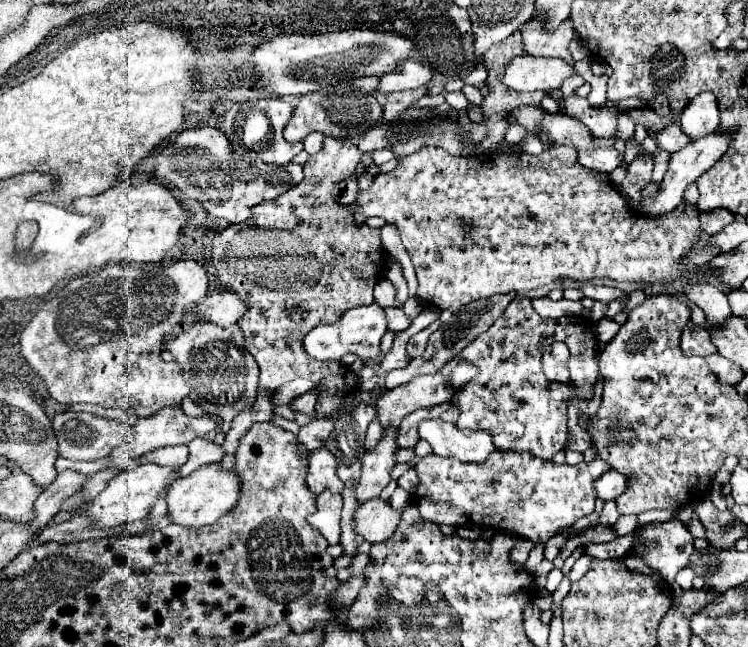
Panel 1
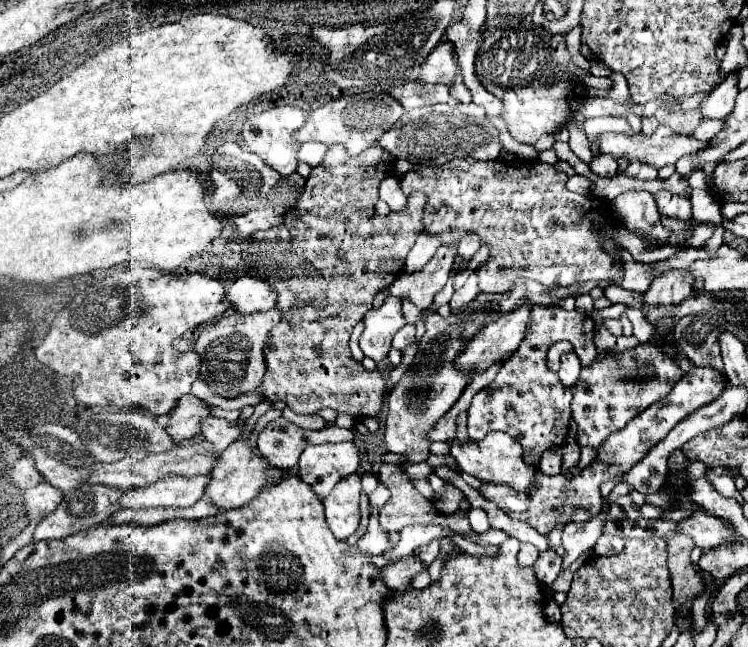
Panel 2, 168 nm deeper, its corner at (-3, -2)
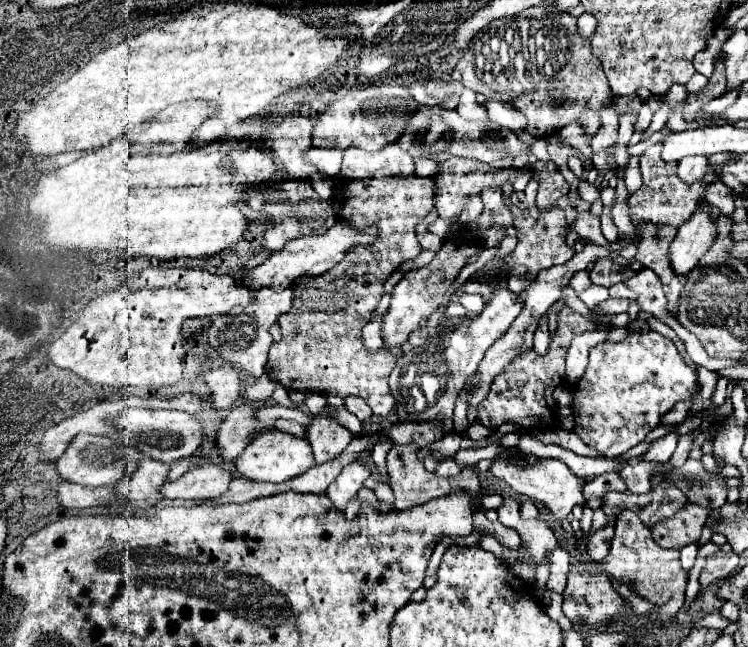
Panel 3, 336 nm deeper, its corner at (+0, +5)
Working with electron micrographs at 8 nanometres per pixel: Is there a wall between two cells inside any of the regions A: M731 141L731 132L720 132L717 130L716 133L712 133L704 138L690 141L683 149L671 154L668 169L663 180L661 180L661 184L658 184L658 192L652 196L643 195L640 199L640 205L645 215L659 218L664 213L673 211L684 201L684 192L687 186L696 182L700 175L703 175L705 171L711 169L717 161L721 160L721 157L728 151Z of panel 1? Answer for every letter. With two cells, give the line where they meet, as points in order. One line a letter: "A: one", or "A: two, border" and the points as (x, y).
A: one

